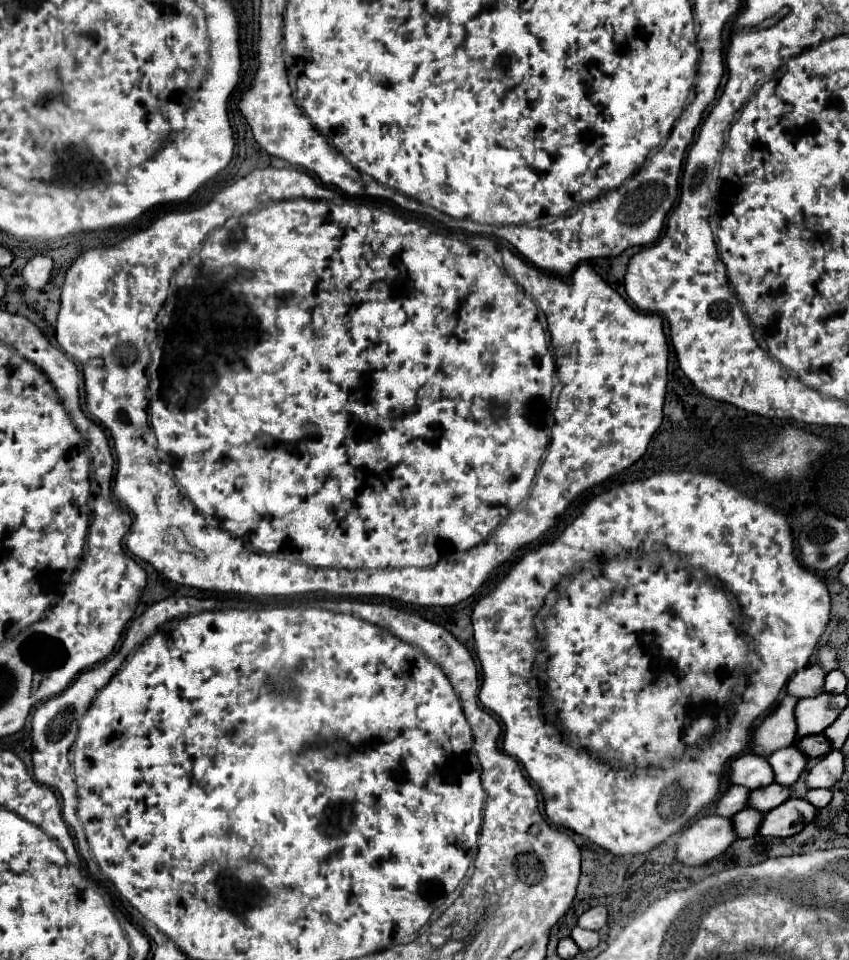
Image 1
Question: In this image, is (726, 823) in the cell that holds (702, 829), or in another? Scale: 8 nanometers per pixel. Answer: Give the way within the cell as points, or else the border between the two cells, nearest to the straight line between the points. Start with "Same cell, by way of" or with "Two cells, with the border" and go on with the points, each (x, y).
Same cell, by way of (714, 823)

